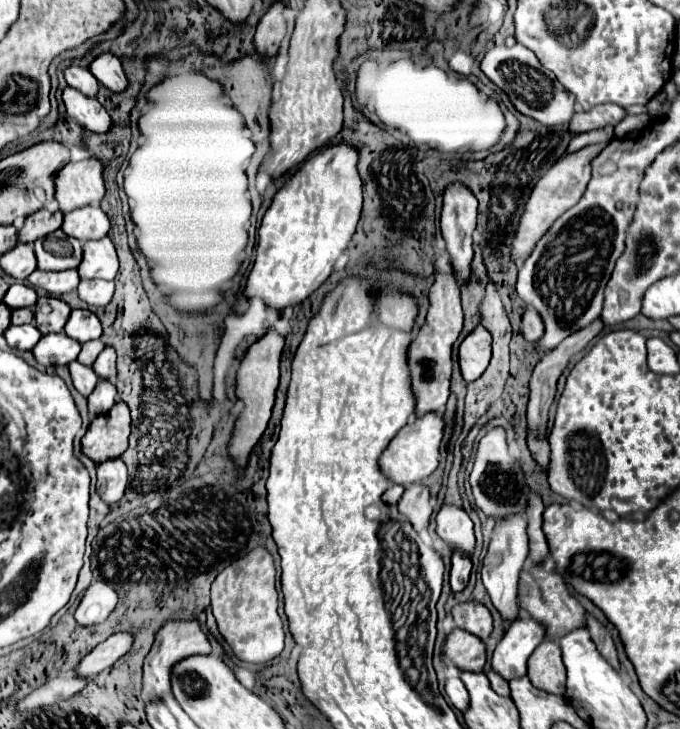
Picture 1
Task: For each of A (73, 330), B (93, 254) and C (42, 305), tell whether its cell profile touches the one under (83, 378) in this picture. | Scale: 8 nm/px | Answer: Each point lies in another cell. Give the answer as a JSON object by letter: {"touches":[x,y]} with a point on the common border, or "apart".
{"A":"apart","B":"apart","C":"apart"}

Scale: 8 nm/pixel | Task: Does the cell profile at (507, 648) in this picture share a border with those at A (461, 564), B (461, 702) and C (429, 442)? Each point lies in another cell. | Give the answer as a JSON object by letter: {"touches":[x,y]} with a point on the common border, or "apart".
{"A":"apart","B":"apart","C":"apart"}

